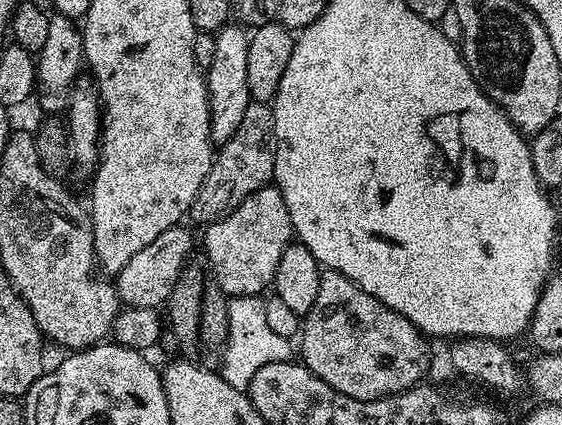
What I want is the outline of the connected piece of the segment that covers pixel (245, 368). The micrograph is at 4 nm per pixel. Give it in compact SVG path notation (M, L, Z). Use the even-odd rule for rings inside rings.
M235 295L227 302L228 309L228 337L226 349L220 359L220 374L232 389L249 392L252 385L252 377L256 377L259 369L264 365L273 363L291 362L291 340L279 337L268 326L268 320L264 318L265 302L257 295Z

